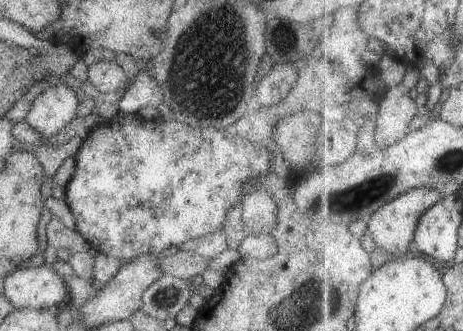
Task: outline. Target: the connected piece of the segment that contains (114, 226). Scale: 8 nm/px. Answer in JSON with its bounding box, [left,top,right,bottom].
[64,117,270,260]

